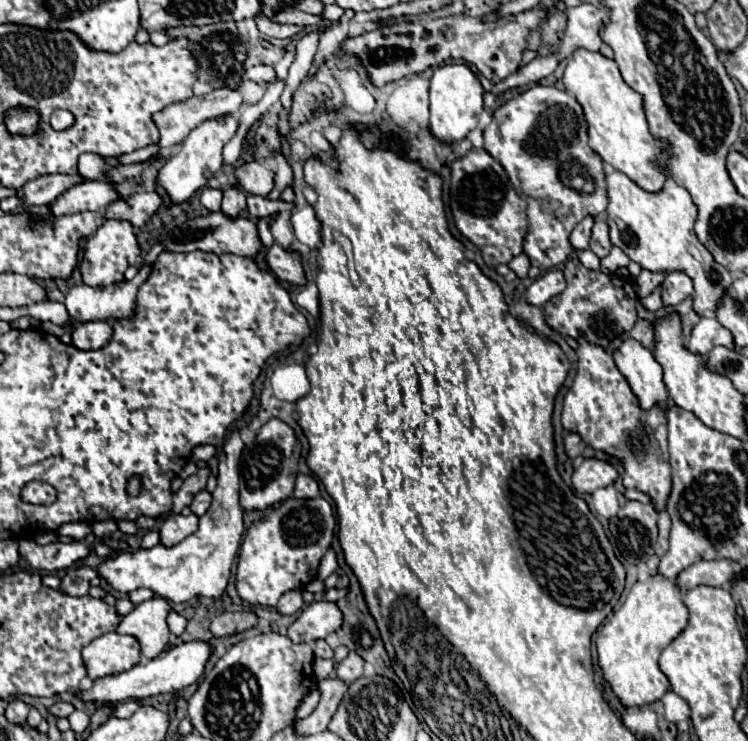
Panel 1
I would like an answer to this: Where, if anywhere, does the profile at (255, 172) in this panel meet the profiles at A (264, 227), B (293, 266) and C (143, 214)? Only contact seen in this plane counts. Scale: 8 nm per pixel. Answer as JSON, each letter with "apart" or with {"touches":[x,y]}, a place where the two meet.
{"A":"apart","B":"apart","C":"apart"}

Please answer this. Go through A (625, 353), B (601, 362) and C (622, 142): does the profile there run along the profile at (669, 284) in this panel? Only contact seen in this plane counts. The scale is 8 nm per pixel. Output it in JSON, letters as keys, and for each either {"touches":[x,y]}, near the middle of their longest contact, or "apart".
{"A":"apart","B":"apart","C":"apart"}

